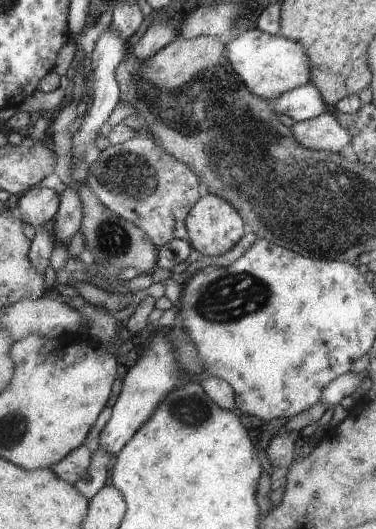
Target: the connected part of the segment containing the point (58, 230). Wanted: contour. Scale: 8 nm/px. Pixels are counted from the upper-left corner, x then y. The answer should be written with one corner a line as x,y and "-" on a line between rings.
65,187
61,192
60,200
62,203
59,206
58,213
50,224
56,245
70,241
82,223
83,205
77,197
77,191
73,187

